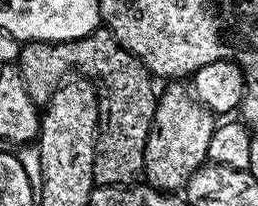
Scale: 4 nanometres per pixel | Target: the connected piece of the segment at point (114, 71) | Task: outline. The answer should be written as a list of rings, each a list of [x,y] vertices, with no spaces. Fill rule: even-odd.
[[[97,29],[81,39],[71,39],[65,43],[33,43],[25,42],[20,48],[18,68],[22,78],[22,86],[28,90],[30,97],[37,105],[46,105],[50,97],[61,83],[73,73],[91,79],[96,84],[100,96],[100,130],[96,133],[96,164],[94,177],[101,187],[119,187],[132,185],[143,176],[144,150],[146,137],[152,131],[152,118],[156,112],[157,92],[152,92],[153,76],[144,68],[144,62],[134,57],[114,38],[107,29]]]

